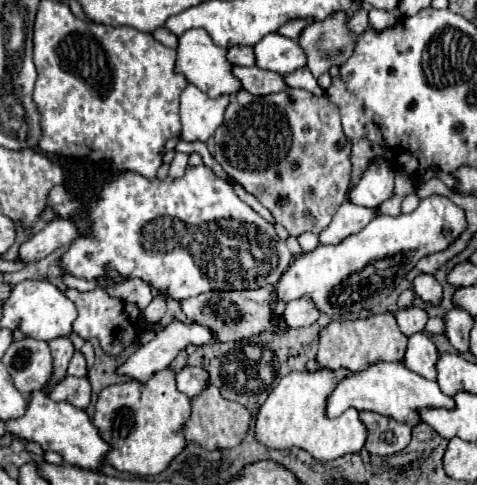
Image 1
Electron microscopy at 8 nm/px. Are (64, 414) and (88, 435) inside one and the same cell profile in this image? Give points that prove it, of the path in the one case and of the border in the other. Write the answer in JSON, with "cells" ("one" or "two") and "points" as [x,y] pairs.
{"cells":"one","points":[[85,440]]}

